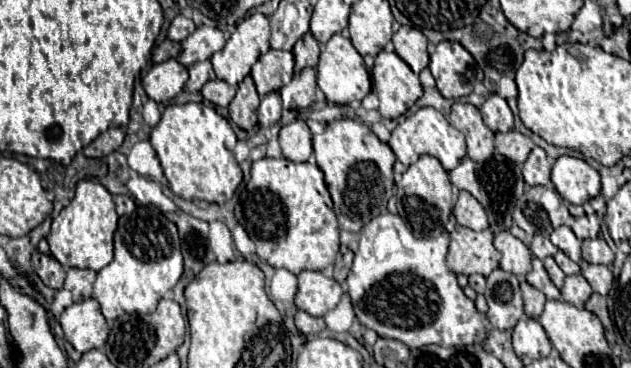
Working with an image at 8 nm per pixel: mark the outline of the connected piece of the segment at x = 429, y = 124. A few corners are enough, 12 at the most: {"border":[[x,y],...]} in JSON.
{"border":[[419,108],[389,146],[405,166],[435,156],[447,172],[467,154],[463,132]]}

